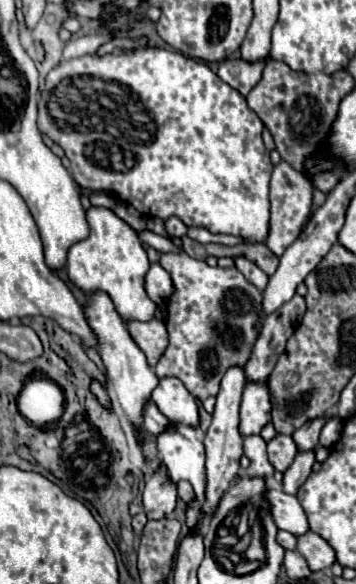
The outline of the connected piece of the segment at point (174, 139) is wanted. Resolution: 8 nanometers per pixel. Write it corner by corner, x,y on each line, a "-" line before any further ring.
145,48
145,50
135,50
131,54
105,54
105,56
85,54
79,58
63,60
45,78
45,88
39,98
39,130
65,150
65,156
71,160
73,180
83,188
107,192
107,194
131,204
143,216
161,218
161,220
177,216
187,226
203,226
213,234
241,236
247,242
265,242
265,238
267,238
267,232
269,232
269,178
271,178
273,164
269,160
269,152
265,150
263,138
261,138
263,122
247,106
245,96
241,96
235,88
225,84
201,60
189,58
175,50
163,50
163,48

